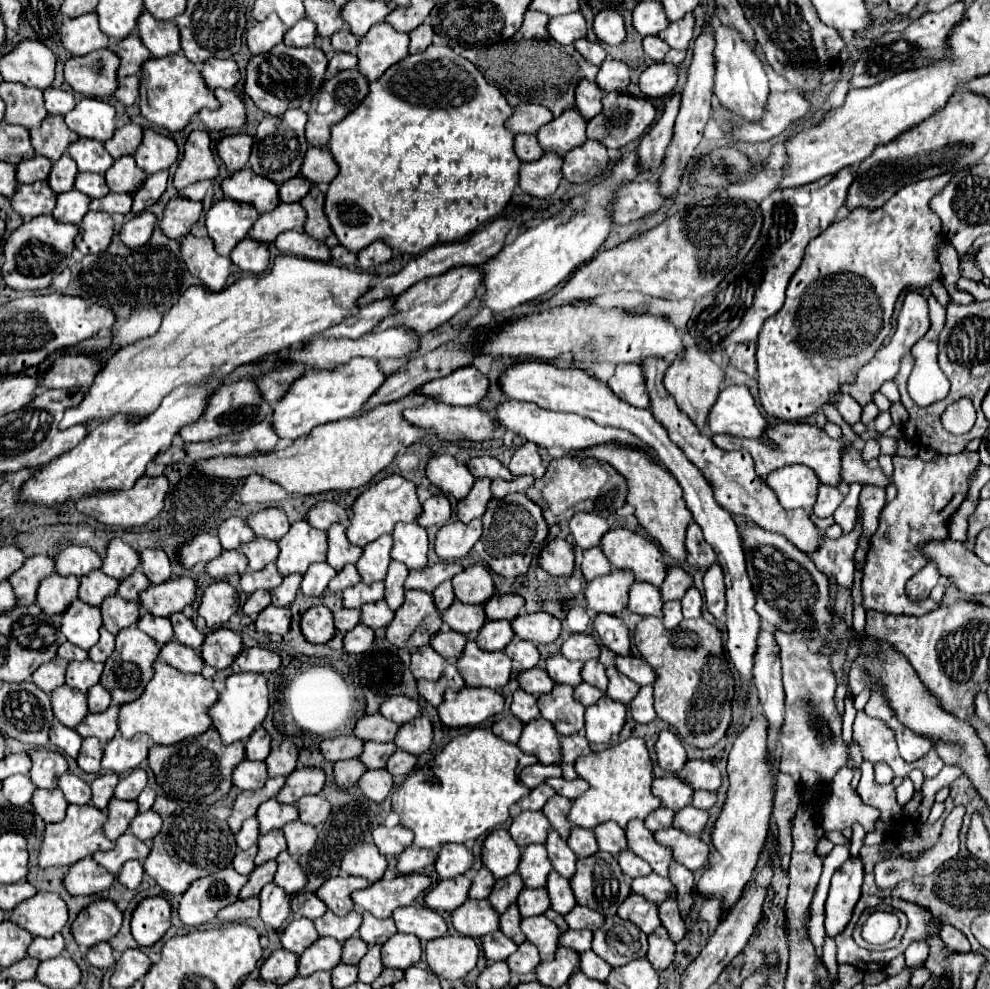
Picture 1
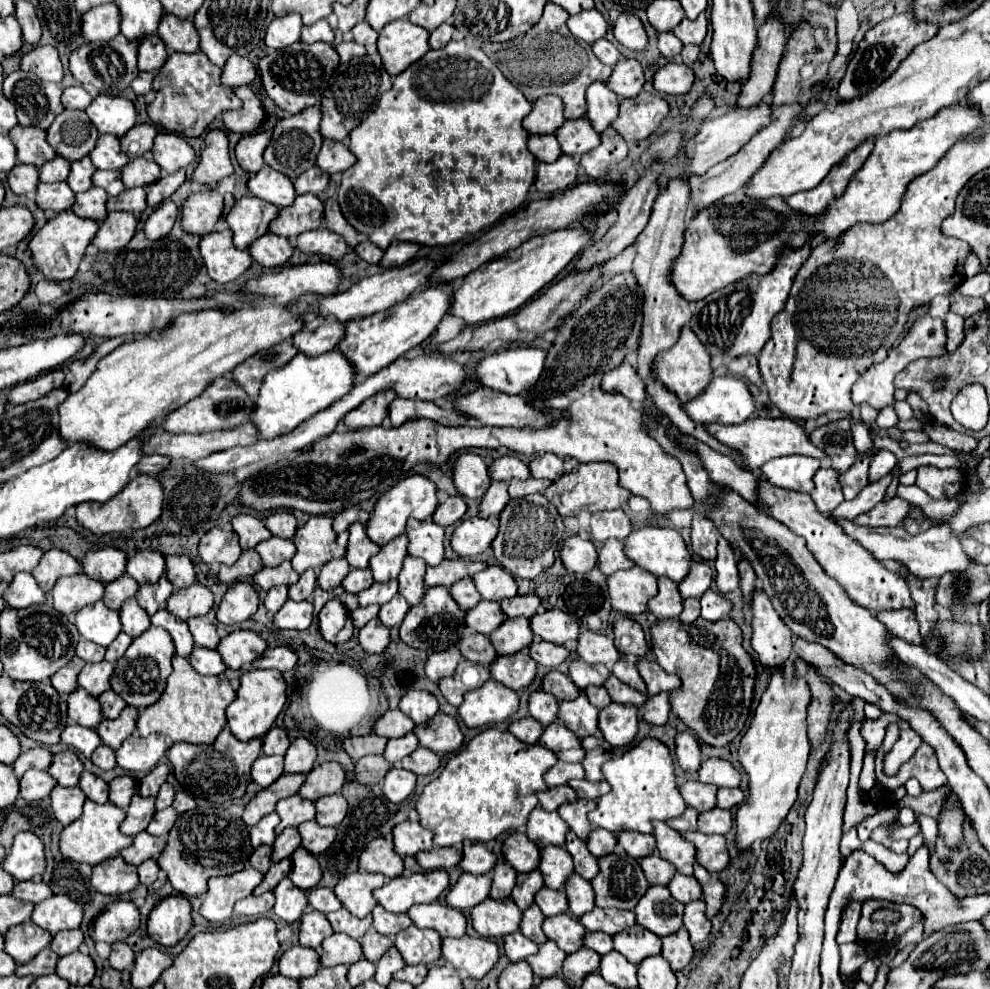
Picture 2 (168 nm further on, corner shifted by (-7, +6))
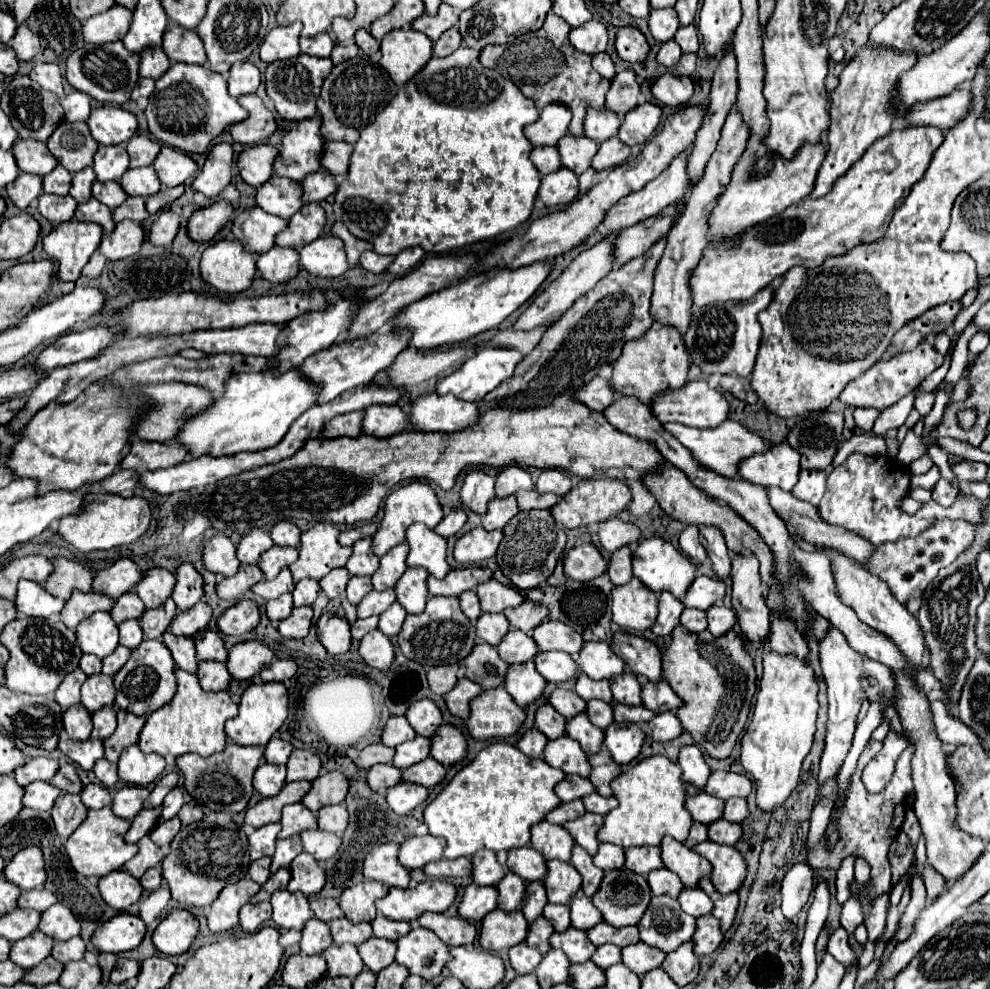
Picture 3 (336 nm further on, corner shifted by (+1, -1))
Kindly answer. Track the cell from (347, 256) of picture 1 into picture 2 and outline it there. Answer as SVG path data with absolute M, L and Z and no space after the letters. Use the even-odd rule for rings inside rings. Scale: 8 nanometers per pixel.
M370 240L362 242L360 246L356 246L354 252L356 252L362 260L366 260L368 264L380 264L380 260L382 260L382 256L384 256L384 250L380 250L378 246L374 246Z

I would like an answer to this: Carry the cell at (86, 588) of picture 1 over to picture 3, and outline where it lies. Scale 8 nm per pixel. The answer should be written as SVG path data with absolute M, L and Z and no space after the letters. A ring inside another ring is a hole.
M124 593L124 597L116 599L116 605L110 611L110 615L116 623L120 623L120 621L126 621L126 619L140 619L144 609L146 607L136 593Z

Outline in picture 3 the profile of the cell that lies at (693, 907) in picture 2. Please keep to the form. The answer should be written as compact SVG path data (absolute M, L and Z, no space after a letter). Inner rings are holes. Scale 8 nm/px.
M704 915L696 919L696 933L692 935L692 943L694 943L694 953L698 957L712 953L722 941L722 931L720 931L720 923L716 917L712 915Z

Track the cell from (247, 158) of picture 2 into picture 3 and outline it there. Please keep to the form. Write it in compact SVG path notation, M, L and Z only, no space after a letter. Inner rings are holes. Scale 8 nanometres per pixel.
M264 143L252 145L250 149L242 151L238 155L240 177L252 187L266 183L272 175L272 161L276 159L276 155L278 155L278 149Z

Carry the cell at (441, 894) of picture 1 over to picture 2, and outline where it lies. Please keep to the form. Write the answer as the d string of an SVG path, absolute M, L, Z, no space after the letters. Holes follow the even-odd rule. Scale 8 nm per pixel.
M464 872L454 888L450 888L446 902L456 910L472 910L476 904L480 904L484 898L488 898L492 888L490 874L470 874Z

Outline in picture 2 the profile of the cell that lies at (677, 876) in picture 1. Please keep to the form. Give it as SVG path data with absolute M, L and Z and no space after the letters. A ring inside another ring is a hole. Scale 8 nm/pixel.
M696 864L694 878L700 880L700 884L704 888L704 898L702 900L706 902L706 914L708 914L708 918L714 918L720 912L722 902L726 900L726 888L724 888L724 884L720 882L720 878L716 874L710 874L700 864Z

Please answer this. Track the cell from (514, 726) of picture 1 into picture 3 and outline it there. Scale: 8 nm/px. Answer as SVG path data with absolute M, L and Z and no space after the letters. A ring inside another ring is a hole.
M530 729L518 739L516 747L528 757L542 757L546 743L548 743L548 739L538 729Z

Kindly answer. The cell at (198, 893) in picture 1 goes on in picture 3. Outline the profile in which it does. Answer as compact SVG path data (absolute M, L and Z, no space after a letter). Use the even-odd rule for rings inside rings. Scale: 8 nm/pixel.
M240 879L234 885L226 885L220 891L220 897L208 907L206 919L210 931L228 931L238 925L238 911L250 897L260 889L260 885L252 879Z

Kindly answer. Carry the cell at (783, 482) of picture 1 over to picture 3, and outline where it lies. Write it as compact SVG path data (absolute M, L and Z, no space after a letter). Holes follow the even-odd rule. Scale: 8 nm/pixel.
M786 443L772 445L770 451L744 459L738 475L760 487L780 487L782 491L792 491L800 477L800 453Z

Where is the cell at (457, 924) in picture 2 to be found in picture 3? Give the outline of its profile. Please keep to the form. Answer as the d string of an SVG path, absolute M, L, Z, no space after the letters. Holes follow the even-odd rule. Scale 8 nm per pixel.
M422 913L416 919L416 925L432 929L448 947L454 945L472 945L476 939L474 923L446 913Z

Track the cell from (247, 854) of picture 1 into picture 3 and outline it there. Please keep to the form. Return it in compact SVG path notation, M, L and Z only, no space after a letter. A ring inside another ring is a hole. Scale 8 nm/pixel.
M262 857L262 859L252 861L248 867L248 875L250 875L250 879L254 879L256 883L262 885L270 875L270 857Z

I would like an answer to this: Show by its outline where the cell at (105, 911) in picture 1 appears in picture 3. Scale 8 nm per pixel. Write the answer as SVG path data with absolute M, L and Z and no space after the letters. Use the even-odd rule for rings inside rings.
M118 913L112 921L106 921L94 935L92 945L104 953L124 953L136 949L146 933L144 921L138 915Z

